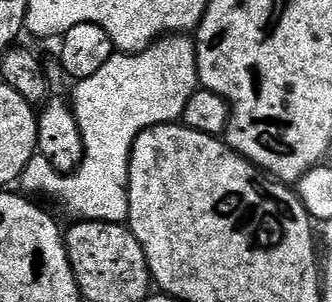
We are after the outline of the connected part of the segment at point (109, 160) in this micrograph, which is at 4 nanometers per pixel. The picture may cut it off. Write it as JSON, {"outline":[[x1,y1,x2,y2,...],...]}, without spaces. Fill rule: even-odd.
{"outline":[[169,33,150,44,145,51,113,53,98,73,75,80,73,87,76,88,70,94,70,106,82,133,82,161,75,171,65,173,54,169,46,157,37,153,33,159,26,161,26,169,22,169,19,190,32,197,45,195,48,199,57,199,70,214,76,215,72,217,80,221,123,224,128,218,128,166,134,141,146,129,163,123,175,123,183,116,186,101,190,101,192,94,200,87,196,44,187,34]]}

